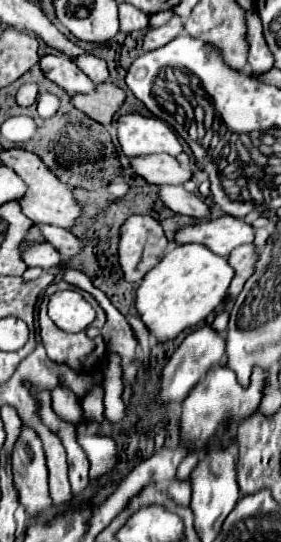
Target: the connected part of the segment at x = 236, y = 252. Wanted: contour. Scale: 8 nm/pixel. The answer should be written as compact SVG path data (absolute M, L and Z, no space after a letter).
M244 244L244 246L234 248L234 250L230 252L228 264L234 268L236 274L234 274L234 280L232 280L232 284L230 284L230 288L228 288L228 294L226 294L226 298L224 298L224 304L216 310L216 314L220 314L222 310L226 310L228 304L236 300L236 296L242 292L246 280L254 274L254 266L256 266L258 258L260 258L260 252L256 250L254 244Z

